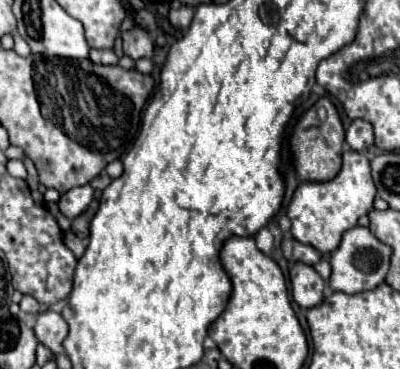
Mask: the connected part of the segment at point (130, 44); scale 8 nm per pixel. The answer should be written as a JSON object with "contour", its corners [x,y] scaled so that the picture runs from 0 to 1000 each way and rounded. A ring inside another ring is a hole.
{"contour":[[[333,73],[313,89],[303,89],[303,106],[308,106],[313,149],[333,154],[338,165],[353,154],[383,154],[383,144],[388,144],[388,117],[378,111],[373,89],[353,73]]]}

